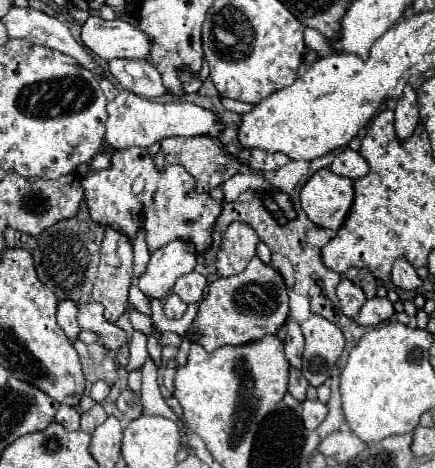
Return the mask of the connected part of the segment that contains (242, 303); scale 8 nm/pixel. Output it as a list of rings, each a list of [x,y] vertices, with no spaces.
[[[254,256],[248,268],[230,278],[218,278],[208,286],[208,294],[200,302],[198,316],[190,328],[192,340],[198,340],[206,350],[216,350],[224,344],[244,344],[274,334],[288,318],[288,288],[278,270]]]

